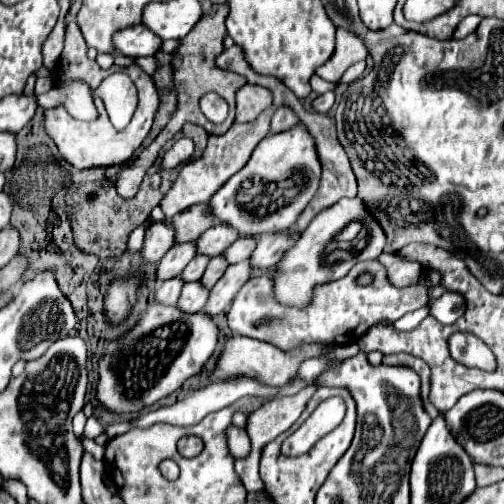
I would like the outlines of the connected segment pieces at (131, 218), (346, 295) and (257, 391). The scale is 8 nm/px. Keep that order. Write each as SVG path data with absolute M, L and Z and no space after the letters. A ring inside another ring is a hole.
M96 168L96 170L74 170L70 180L70 188L66 194L70 222L76 238L76 246L84 252L98 254L102 258L108 256L120 256L126 250L130 232L144 224L152 212L154 206L160 204L164 194L170 190L174 180L162 180L162 186L158 190L150 188L150 182L142 182L138 194L134 198L120 198L116 192L116 174L114 168Z
M370 260L354 264L354 268L340 280L318 284L308 308L284 308L284 304L276 304L276 300L272 300L272 270L268 270L266 274L254 276L244 284L244 288L234 298L226 320L234 334L264 340L276 344L278 348L294 348L300 342L348 344L364 336L374 324L396 322L404 314L422 308L426 302L426 286L412 284L396 288L394 284L390 284L386 268L378 260ZM366 270L372 272L376 280L370 286L356 286L356 276Z
M236 376L236 380L216 380L216 382L200 388L200 390L188 392L182 400L178 400L170 406L162 406L158 410L140 414L138 420L132 426L146 428L146 426L152 426L156 422L166 422L166 424L174 424L174 426L192 426L192 424L198 424L210 412L216 412L216 410L222 410L228 404L234 404L236 400L240 400L240 396L268 396L268 398L274 398L274 396L280 394L280 390L282 388L268 388L264 384L256 384L256 380L252 380L250 376Z

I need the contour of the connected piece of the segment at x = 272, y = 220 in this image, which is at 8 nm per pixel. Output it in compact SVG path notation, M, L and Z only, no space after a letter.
M304 124L270 134L254 148L248 164L212 196L212 214L216 220L226 222L240 234L248 236L286 230L296 224L300 212L304 212L316 194L320 186L320 172L322 168L316 156L316 142Z

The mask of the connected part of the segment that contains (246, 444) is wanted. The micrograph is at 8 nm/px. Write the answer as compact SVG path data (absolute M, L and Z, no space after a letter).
M238 426L228 428L226 440L228 440L228 450L232 452L232 456L234 456L236 460L238 460L238 458L246 458L246 456L250 454L250 450L252 450L248 432L246 432L244 428L238 428Z

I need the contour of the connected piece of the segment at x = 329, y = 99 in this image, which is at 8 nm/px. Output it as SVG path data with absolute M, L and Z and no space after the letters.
M326 92L326 94L322 94L322 96L318 96L318 98L314 98L314 102L312 102L312 110L316 110L316 112L328 112L330 108L332 108L332 104L334 104L334 92Z

